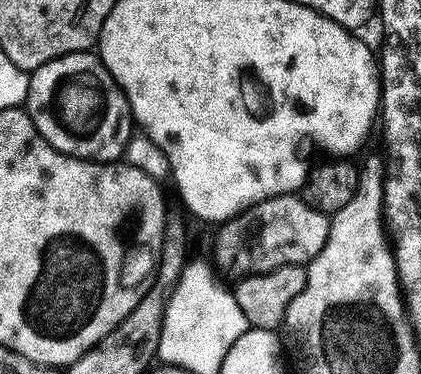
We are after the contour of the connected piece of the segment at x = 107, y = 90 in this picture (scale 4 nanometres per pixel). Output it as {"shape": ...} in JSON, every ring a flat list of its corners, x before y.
{"shape":[[92,51,67,54,36,68,29,76,27,111,39,134,51,147,77,160,96,160,98,164,120,161,125,155,130,136,135,132,135,121,129,111,129,99,106,70,100,55]]}

